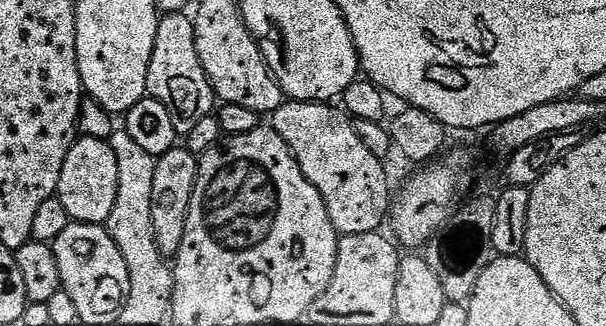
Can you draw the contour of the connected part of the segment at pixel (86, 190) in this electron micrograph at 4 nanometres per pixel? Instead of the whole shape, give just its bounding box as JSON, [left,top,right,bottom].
[57,135,117,224]

